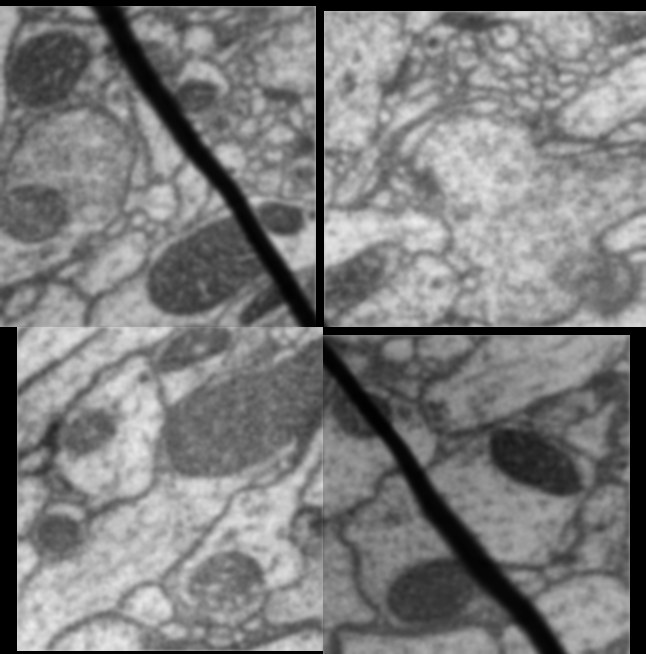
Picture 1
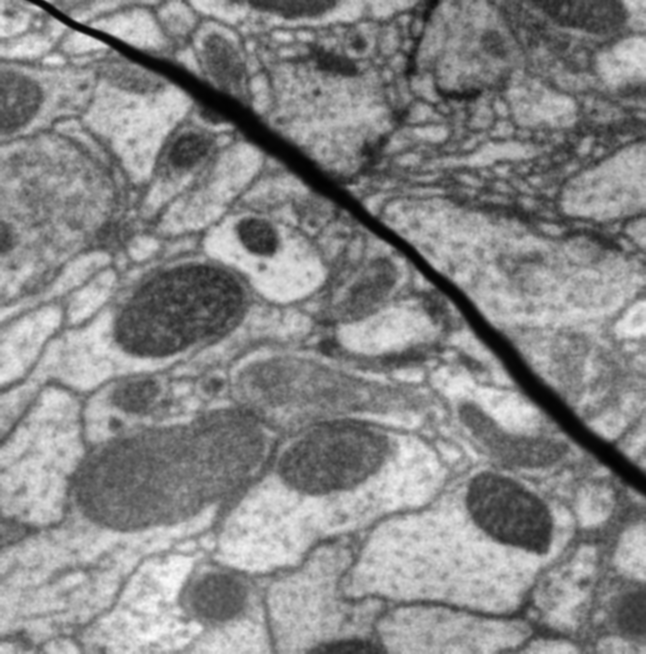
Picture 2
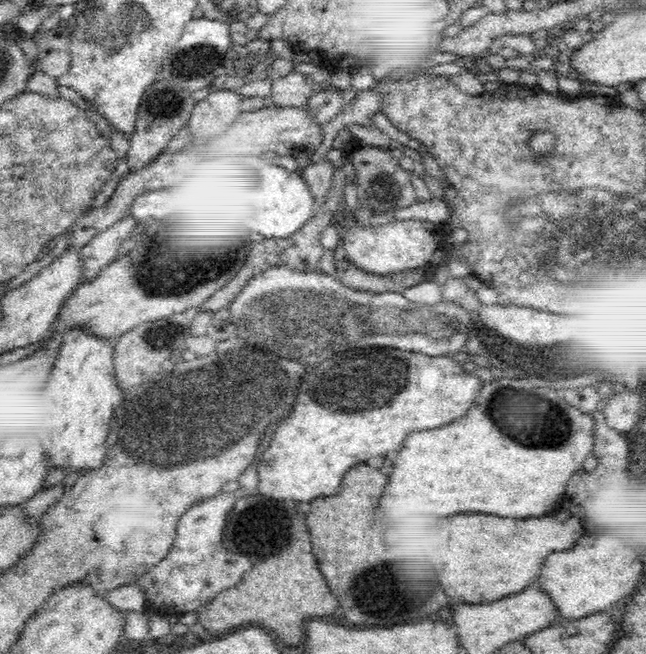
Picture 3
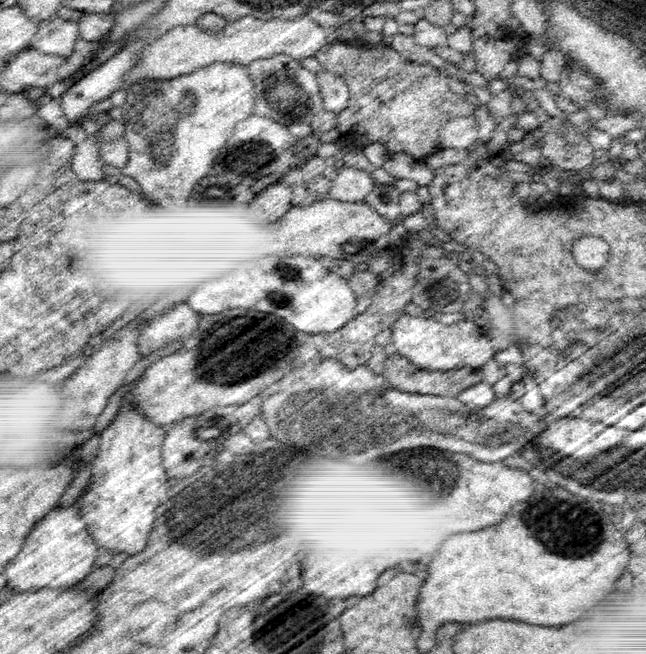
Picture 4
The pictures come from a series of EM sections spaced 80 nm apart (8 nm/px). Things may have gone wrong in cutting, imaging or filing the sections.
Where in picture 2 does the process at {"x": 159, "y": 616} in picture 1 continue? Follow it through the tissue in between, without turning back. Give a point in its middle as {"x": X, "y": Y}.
{"x": 61, "y": 650}

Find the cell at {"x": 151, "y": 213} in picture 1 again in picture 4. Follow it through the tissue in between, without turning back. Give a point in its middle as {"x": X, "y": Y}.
{"x": 313, "y": 299}

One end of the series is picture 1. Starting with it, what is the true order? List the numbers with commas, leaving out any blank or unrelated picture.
1, 2, 3, 4

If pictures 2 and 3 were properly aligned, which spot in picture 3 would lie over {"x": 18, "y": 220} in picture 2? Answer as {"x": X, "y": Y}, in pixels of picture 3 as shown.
{"x": 9, "y": 194}

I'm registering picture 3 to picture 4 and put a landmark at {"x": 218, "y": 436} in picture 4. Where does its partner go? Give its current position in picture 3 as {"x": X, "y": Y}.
{"x": 175, "y": 341}

